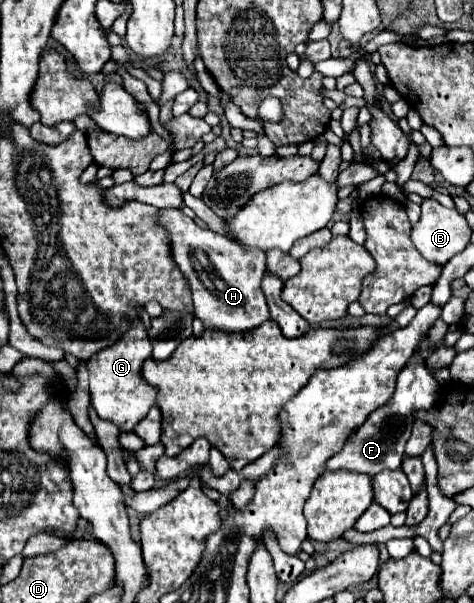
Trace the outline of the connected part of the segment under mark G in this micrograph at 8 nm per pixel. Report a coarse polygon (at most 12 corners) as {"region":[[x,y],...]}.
{"region":[[136,321],[92,355],[92,407],[122,433],[156,403],[142,379],[152,345]]}

